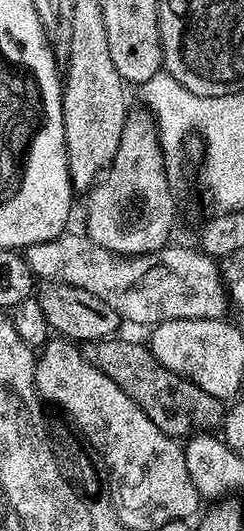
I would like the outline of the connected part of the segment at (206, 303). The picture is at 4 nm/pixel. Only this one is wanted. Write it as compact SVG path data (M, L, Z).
M67 231L51 241L26 246L24 256L35 278L41 279L43 282L68 283L72 287L80 287L80 291L92 291L92 295L104 299L104 303L108 303L108 307L112 307L112 311L116 311L116 315L122 321L131 321L143 327L153 327L176 319L218 317L221 314L222 301L224 305L224 288L219 276L219 264L215 258L208 257L201 251L193 253L192 250L185 249L182 245L174 244L167 243L163 249L155 253L141 253L138 257L124 257L120 253L101 249L85 232Z

